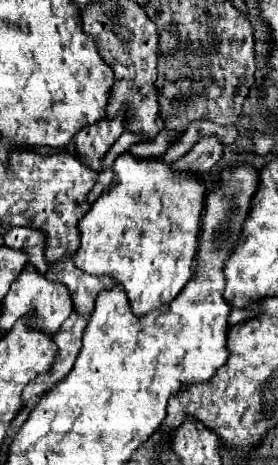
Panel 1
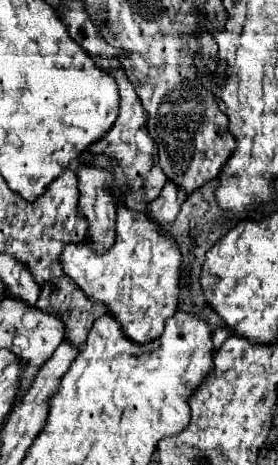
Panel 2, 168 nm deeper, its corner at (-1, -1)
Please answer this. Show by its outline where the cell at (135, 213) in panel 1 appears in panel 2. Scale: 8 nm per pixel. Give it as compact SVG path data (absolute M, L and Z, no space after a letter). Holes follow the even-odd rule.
M121 187L121 197L117 199L115 243L103 253L95 253L89 239L67 243L61 253L61 265L65 275L89 297L109 307L129 339L147 343L163 333L165 319L177 311L183 255L175 237L169 235L147 209L129 211L129 207L125 207L125 195L129 195L129 187Z

